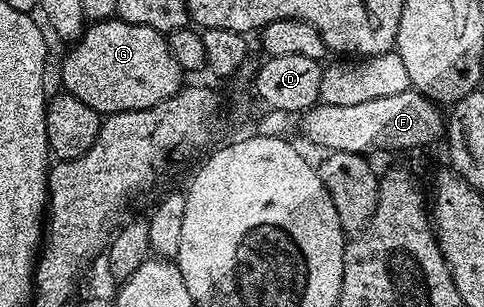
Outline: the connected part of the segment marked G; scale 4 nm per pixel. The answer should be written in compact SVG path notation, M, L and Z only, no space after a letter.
M114 16L107 22L94 22L86 25L85 33L77 39L75 45L65 54L61 62L61 82L64 93L74 94L87 108L95 108L102 116L131 112L151 108L171 96L175 96L183 88L183 71L180 64L171 56L166 35L155 28L143 28L139 24L127 24Z

